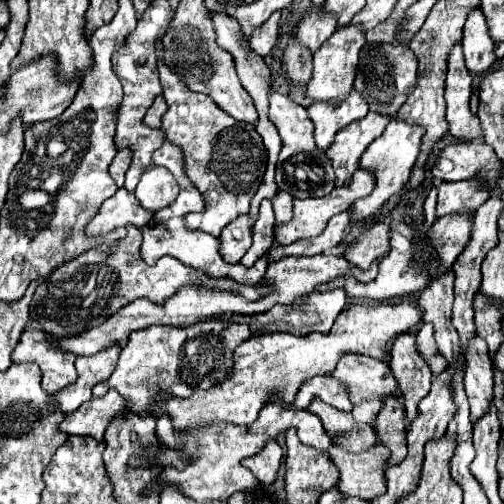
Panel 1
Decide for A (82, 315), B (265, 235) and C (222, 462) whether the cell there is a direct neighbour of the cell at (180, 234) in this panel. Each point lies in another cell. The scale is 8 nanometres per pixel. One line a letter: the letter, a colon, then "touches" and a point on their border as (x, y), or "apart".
A: touches (169, 256)
B: touches (254, 264)
C: apart

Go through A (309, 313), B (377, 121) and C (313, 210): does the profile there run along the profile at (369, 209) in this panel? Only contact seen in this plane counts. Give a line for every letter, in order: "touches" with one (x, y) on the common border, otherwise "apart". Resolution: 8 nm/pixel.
A: apart
B: touches (372, 142)
C: touches (372, 188)

